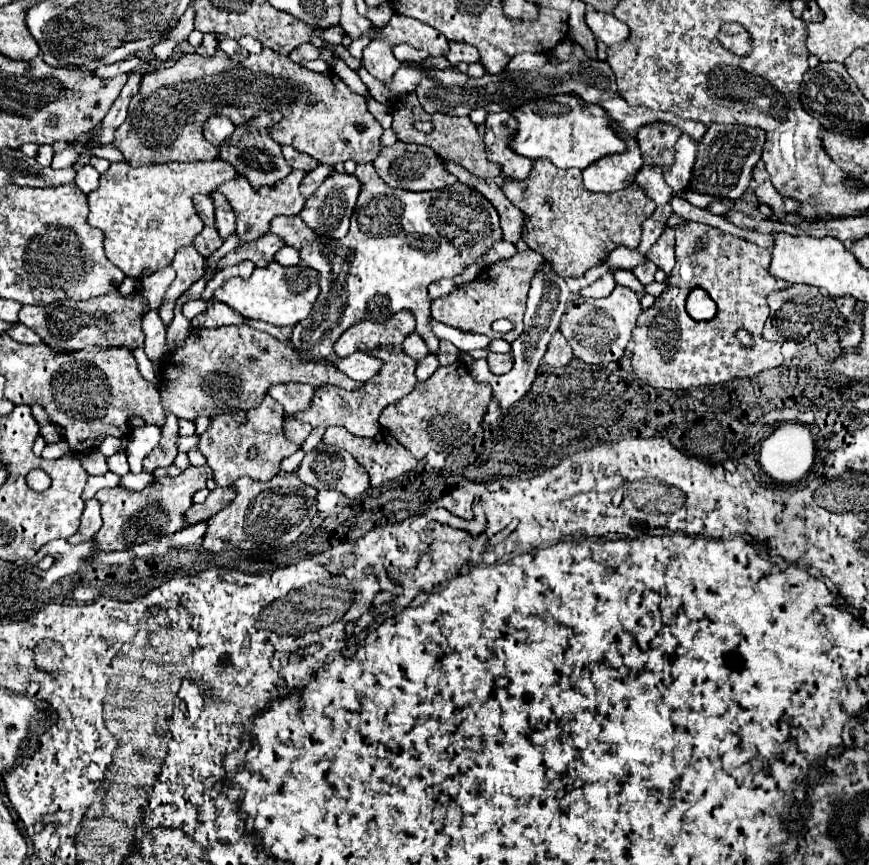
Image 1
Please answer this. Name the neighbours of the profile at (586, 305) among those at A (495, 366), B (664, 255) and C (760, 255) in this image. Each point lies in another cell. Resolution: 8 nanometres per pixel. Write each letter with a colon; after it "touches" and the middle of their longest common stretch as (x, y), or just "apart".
A: apart
B: apart
C: touches (632, 330)

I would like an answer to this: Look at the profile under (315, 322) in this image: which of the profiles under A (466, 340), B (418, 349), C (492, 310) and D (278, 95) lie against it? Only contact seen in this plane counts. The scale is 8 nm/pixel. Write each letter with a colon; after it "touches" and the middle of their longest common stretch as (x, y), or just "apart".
A: touches (441, 338)
B: touches (424, 343)
C: touches (431, 309)
D: touches (364, 162)

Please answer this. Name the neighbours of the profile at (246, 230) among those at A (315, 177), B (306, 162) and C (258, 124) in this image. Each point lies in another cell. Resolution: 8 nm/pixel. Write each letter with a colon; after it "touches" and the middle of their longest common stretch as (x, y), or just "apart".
A: touches (301, 181)
B: touches (300, 169)
C: touches (262, 185)

